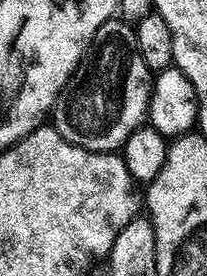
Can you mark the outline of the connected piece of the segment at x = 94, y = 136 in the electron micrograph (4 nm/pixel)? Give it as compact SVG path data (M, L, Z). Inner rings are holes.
M117 17L109 18L96 32L82 65L54 101L54 129L86 150L121 151L128 136L147 121L150 112L152 72L138 51L134 26L118 21Z

